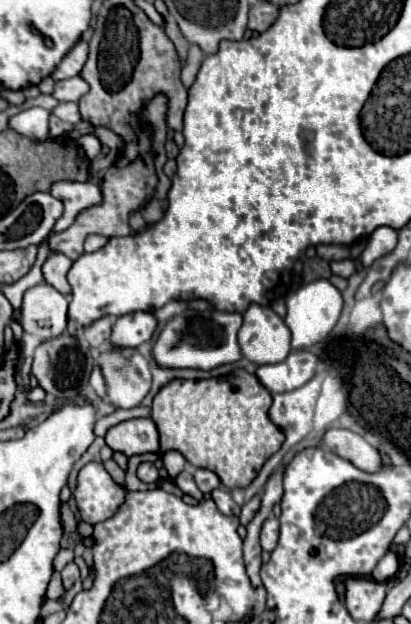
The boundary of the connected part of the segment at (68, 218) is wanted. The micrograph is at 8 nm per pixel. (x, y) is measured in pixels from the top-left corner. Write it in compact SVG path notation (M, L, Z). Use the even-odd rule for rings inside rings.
M59 181L57 185L53 185L51 195L65 205L65 211L63 211L61 219L53 227L55 231L65 231L83 209L99 205L101 199L103 199L101 187L91 183L91 181L85 181L85 183Z

